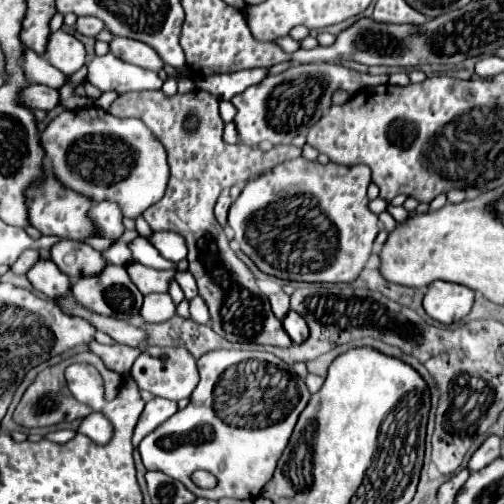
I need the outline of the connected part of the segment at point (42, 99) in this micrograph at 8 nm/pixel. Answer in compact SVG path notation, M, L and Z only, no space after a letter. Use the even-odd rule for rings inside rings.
M29 85L21 93L21 103L31 107L31 109L45 109L51 111L59 105L61 97L57 89L51 89L47 85Z

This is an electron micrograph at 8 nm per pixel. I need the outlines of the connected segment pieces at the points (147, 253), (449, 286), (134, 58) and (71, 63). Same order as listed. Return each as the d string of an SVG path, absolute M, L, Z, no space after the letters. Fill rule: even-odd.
M138 236L135 240L131 241L131 243L129 243L129 249L136 255L136 257L133 255L132 257L138 260L138 263L143 263L143 265L147 267L157 270L173 269L173 271L175 271L175 269L177 269L177 263L164 259L149 240L142 236Z
M435 281L429 285L425 297L423 297L423 307L429 317L443 325L459 323L463 317L469 315L471 307L475 301L475 293L457 283L447 283L447 281Z
M115 37L111 43L111 53L127 63L133 63L143 69L151 71L161 71L165 63L159 59L157 51L149 47L147 43L141 43L137 39L127 39L127 37Z
M61 29L49 35L45 55L45 59L65 75L73 75L75 71L79 71L85 65L87 57L85 45Z

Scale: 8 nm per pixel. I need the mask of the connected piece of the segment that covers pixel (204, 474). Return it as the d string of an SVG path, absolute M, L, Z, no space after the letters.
M195 471L193 475L191 475L192 481L200 487L200 482L202 483L202 487L205 488L213 488L217 484L216 477L213 477L209 471Z

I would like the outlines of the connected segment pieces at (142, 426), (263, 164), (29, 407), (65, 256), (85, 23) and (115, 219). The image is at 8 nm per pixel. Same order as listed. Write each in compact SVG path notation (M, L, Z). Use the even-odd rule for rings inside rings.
M153 397L151 401L147 401L145 409L143 409L141 417L139 417L139 423L135 427L133 445L139 445L145 435L155 431L161 423L165 423L175 411L177 411L175 401L167 401L167 399L161 399L161 397Z
M133 91L133 93L123 93L113 101L113 111L109 109L109 113L113 113L115 117L135 117L141 119L151 133L163 143L167 155L169 155L169 167L171 167L171 177L167 183L167 191L163 195L163 199L155 205L151 205L143 217L149 223L149 227L153 231L175 231L179 233L189 247L189 271L197 281L199 287L199 295L205 299L207 307L209 307L209 315L211 315L211 329L221 335L227 341L233 343L261 343L261 345L277 345L277 347L291 347L293 341L291 337L285 333L283 325L279 319L275 319L269 299L265 295L261 295L257 281L253 277L253 273L247 269L247 265L237 257L237 253L229 247L229 239L223 233L223 227L217 223L215 215L213 215L213 207L217 203L217 197L221 195L223 189L233 187L239 181L247 181L251 177L261 175L263 171L273 169L275 165L287 161L287 159L295 159L301 157L301 149L295 145L277 145L271 151L261 151L261 149L253 149L247 145L227 145L223 143L221 135L223 135L223 121L219 117L219 99L211 93L187 93L187 95L175 95L175 97L165 97L161 95L157 99L157 95L145 95L145 91ZM187 117L197 117L197 125L189 131L187 127Z
M81 353L81 355L75 355L75 357L69 357L65 361L61 361L59 365L53 365L53 367L47 367L45 371L41 371L35 379L35 383L25 391L17 411L15 411L15 421L23 427L51 427L51 425L57 425L61 421L75 421L75 419L83 419L87 417L89 409L87 405L79 403L73 399L73 395L69 393L67 385L65 385L65 377L63 377L63 371L71 365L71 363L89 363L93 367L99 369L99 373L103 375L103 381L105 381L105 395L107 399L111 401L117 391L119 391L119 385L121 385L121 375L113 373L113 371L107 371L105 365L101 363L101 359L93 353Z
M61 241L51 249L51 261L75 283L81 277L95 277L103 273L109 261L101 251L79 243L79 241Z
M79 17L75 23L75 29L87 37L97 37L97 33L105 29L105 23L97 17Z
M113 201L95 203L89 211L89 219L97 229L99 237L121 237L123 227L123 213L119 211L119 205Z

